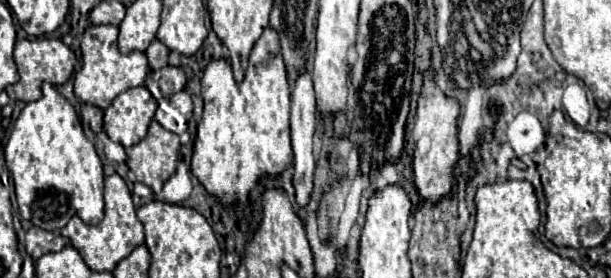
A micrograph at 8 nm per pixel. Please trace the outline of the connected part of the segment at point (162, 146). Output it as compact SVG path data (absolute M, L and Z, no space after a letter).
M152 120L148 136L136 146L126 149L127 165L138 182L150 186L154 192L174 174L178 164L180 140L174 132L168 132Z

